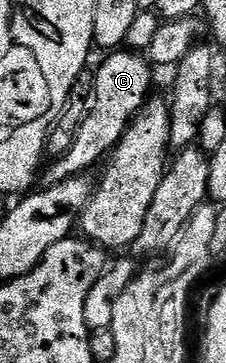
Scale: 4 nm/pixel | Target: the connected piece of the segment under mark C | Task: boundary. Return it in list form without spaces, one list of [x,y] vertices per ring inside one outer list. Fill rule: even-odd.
[[[117,49],[105,59],[108,60],[100,68],[95,68],[90,106],[76,130],[74,145],[70,145],[65,155],[53,158],[49,167],[47,164],[42,175],[45,184],[61,183],[74,175],[89,172],[96,162],[99,164],[117,147],[128,124],[135,119],[149,98],[154,67],[143,54],[131,49]]]

